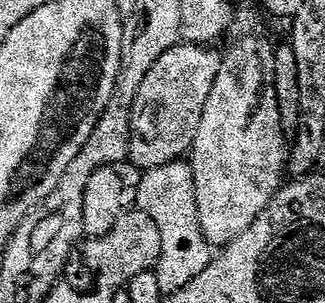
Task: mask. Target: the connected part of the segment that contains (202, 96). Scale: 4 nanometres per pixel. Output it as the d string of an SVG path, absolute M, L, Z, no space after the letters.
M183 45L170 48L158 64L146 75L146 80L139 89L132 112L132 141L129 144L129 159L136 160L145 171L156 169L167 162L183 159L189 153L198 132L198 120L209 109L212 97L210 90L214 87L218 74L219 53L208 50L207 45Z

